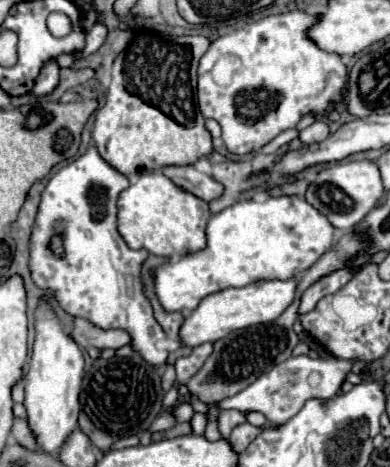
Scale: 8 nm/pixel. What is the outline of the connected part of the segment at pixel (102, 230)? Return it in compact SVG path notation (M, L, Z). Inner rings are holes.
M92 145L82 157L78 157L76 161L68 163L66 167L62 167L58 173L52 175L52 179L48 181L42 197L40 197L40 205L38 205L38 213L32 225L32 235L30 235L30 275L32 281L38 289L50 293L50 297L70 315L74 317L84 317L86 321L90 321L94 327L98 329L124 329L130 335L130 347L132 351L136 351L138 355L142 355L142 359L150 365L164 365L166 357L168 357L168 349L164 349L164 339L166 333L160 327L160 323L154 319L154 311L150 305L150 299L144 293L144 283L142 283L142 263L148 259L148 251L140 249L134 251L126 245L126 241L122 239L122 235L118 233L118 195L130 185L128 177L124 177L122 173L118 173L116 169L112 169L96 151L96 147ZM94 187L102 187L102 199L92 205L90 203L90 193ZM96 213L102 213L102 221L96 219ZM60 237L62 239L62 247L64 247L64 255L58 257L54 255L54 251L50 249L52 239Z

